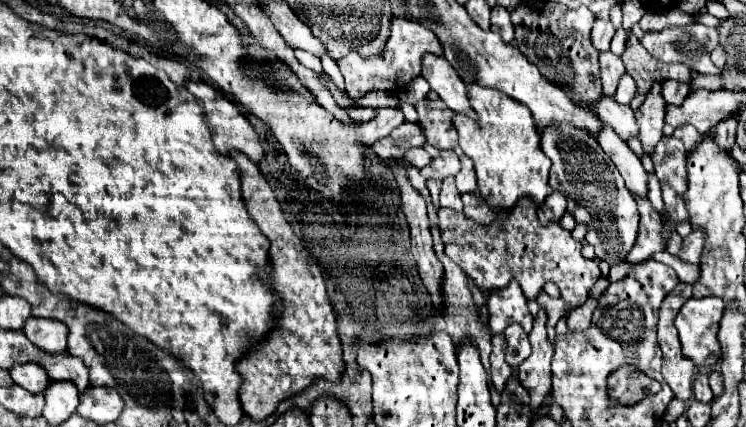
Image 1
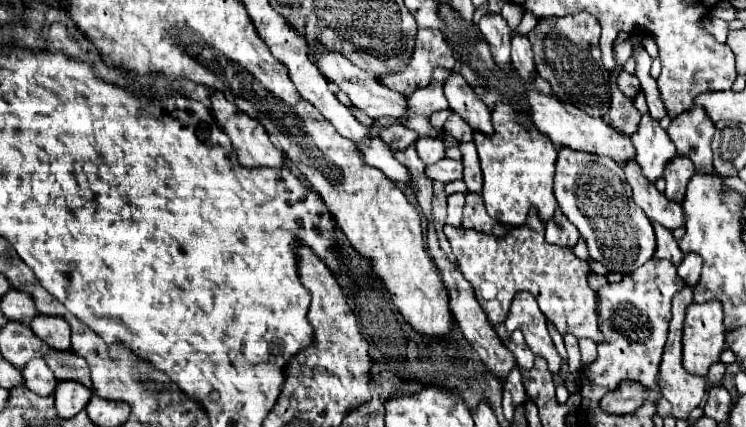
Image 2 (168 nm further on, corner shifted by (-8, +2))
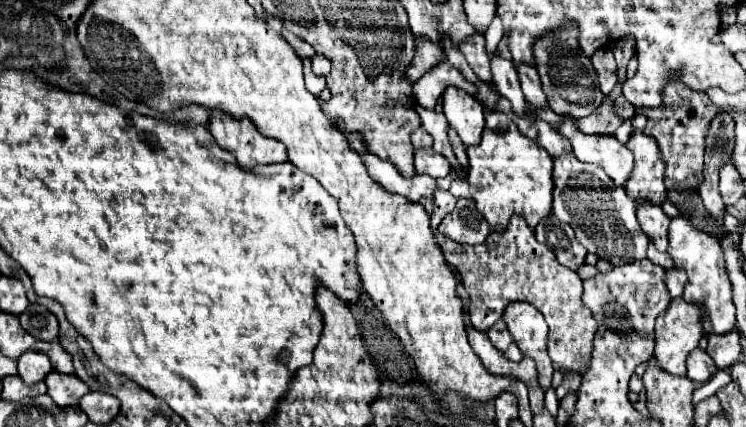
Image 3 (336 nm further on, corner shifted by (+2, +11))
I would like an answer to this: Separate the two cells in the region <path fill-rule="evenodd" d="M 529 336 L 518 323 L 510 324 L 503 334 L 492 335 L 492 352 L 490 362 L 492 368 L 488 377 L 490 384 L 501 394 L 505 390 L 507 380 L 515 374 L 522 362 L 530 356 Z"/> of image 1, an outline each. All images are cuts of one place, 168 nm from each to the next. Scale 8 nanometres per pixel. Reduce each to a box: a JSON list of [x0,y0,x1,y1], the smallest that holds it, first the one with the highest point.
[[503,323,531,371],[488,334,515,394]]

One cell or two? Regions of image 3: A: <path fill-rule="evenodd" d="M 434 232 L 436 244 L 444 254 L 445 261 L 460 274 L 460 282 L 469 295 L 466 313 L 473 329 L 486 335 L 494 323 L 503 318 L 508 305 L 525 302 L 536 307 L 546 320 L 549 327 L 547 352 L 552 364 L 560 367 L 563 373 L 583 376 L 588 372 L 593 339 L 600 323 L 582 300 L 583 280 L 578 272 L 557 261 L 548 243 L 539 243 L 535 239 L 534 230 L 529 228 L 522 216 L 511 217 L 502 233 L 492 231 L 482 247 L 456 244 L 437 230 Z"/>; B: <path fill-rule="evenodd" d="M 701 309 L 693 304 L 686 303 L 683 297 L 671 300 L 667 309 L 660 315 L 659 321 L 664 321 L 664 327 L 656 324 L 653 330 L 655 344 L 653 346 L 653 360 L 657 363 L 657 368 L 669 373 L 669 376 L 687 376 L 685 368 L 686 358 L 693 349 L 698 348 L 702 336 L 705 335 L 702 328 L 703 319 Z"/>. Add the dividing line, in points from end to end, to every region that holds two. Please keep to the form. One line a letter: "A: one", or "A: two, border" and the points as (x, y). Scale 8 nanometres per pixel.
A: one
B: one

